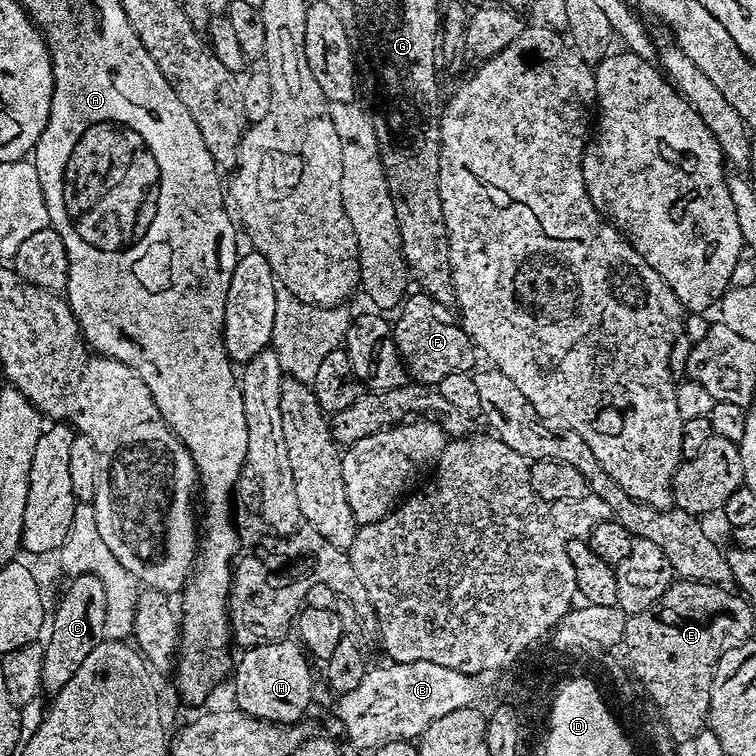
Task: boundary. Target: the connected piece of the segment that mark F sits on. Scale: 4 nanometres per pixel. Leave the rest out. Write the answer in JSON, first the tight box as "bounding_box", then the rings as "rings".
{"bounding_box":[392,290,474,386],"rings":[[[423,290],[404,297],[392,324],[392,337],[400,350],[411,379],[425,386],[436,386],[446,374],[463,372],[474,353],[474,341],[457,313],[449,305],[438,302]]]}

